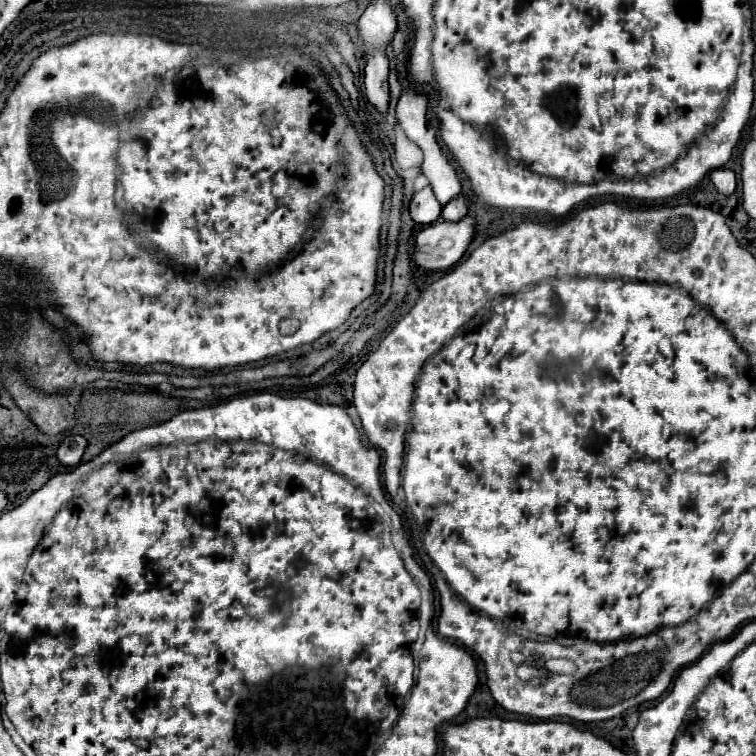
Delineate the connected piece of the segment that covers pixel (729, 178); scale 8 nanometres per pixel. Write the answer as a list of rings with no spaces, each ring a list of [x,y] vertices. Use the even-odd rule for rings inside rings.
[[[714,169],[710,173],[710,179],[714,183],[714,187],[720,191],[720,193],[734,193],[736,189],[736,175],[730,171],[730,169]]]

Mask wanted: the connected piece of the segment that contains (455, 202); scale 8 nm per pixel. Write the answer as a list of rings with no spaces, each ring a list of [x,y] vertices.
[[[458,195],[458,197],[454,197],[450,203],[446,203],[446,207],[444,207],[444,211],[442,211],[442,217],[444,217],[446,221],[458,221],[458,219],[462,219],[466,213],[468,213],[468,199],[466,199],[466,195]]]

